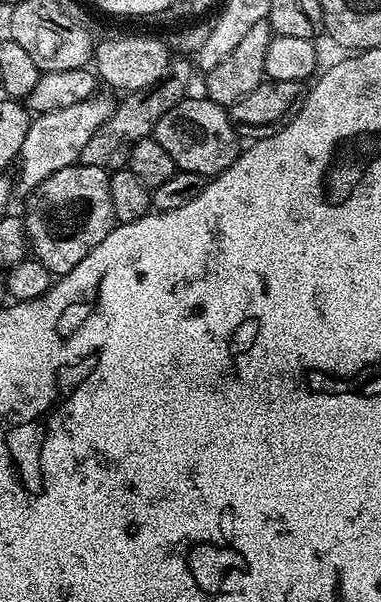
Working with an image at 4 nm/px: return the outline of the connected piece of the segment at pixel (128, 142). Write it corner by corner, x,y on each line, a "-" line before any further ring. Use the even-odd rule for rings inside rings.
176,57
154,84
141,91
127,92
121,98
124,100
121,103
119,100
113,106
112,116
96,130
90,141
86,141
79,162
109,173
127,168
130,149
134,149
138,141
151,136
158,125
158,117
162,113
167,113
169,109
174,109
174,105
178,105
189,94
188,86
192,83
192,71
194,72
194,63
191,58

